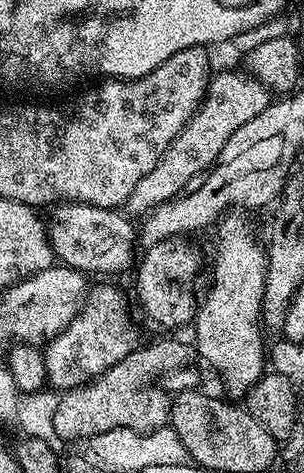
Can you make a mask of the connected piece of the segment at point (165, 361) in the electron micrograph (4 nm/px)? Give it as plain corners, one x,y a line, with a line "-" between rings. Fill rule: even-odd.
161,338
158,342
153,342
150,346
145,344
138,345
119,364
107,368
99,377
93,379
87,385
79,385
73,389
64,391
59,397
60,400
54,403
52,407
52,424
54,425
55,434
60,441
64,440
91,440
95,435
102,435
103,432
109,432
115,428
131,428
146,434
148,430
160,430
168,423
169,412
171,409
170,395
165,395
157,386
152,386
153,378
160,374
168,375
170,372
178,371
181,367
190,365
191,350
184,346
177,338

